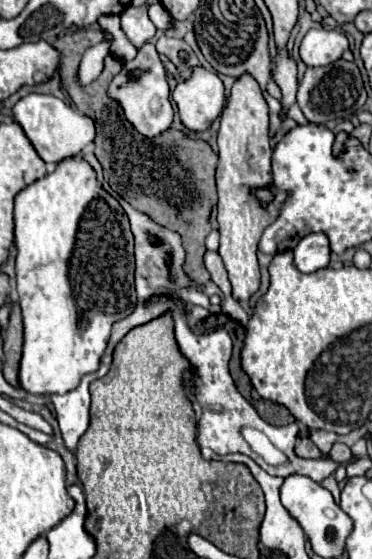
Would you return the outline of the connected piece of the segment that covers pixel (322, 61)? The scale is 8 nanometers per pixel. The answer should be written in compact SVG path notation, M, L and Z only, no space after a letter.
M310 29L300 45L300 57L310 67L330 65L338 61L348 49L348 39L342 31L330 29Z

